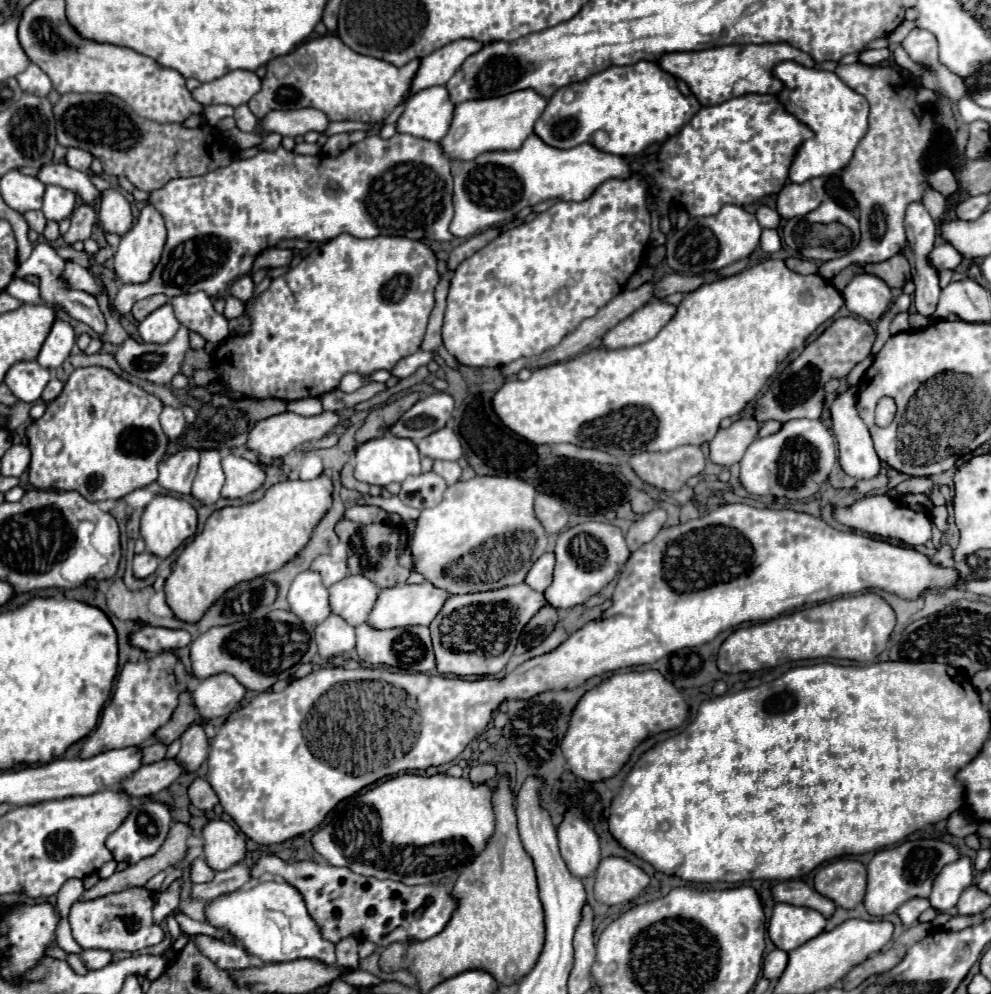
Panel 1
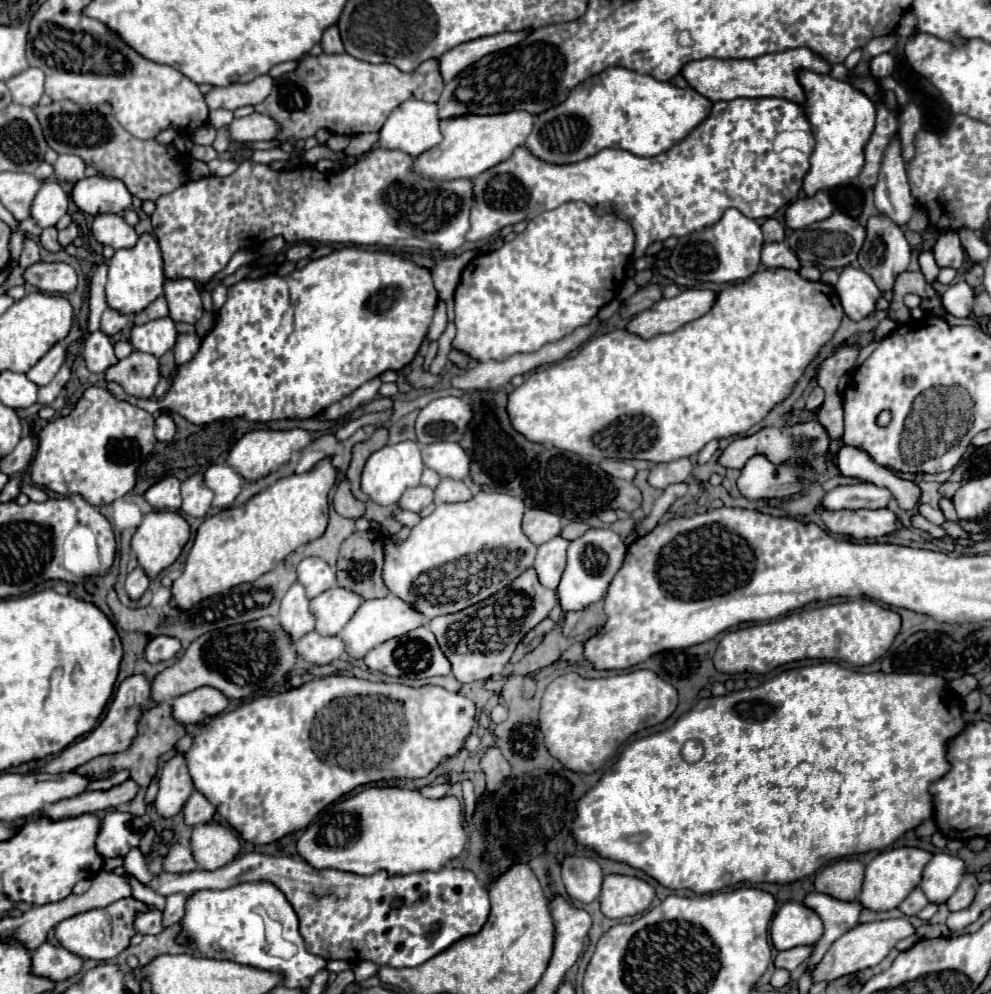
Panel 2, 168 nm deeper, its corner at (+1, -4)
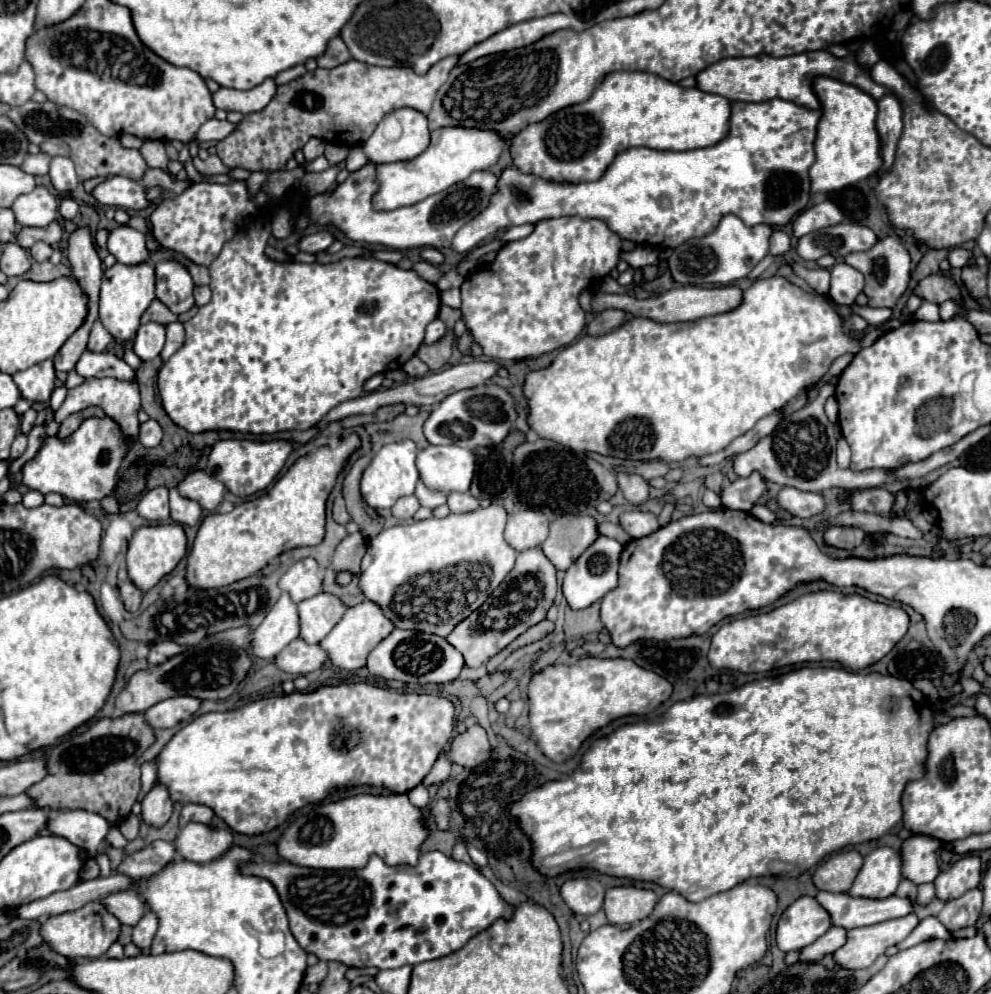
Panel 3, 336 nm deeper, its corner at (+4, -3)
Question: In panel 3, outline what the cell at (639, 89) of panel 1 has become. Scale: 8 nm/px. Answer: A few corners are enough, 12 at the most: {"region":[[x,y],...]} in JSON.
{"region":[[642,71],[512,139],[516,167],[598,179],[628,147],[690,151],[730,101]]}

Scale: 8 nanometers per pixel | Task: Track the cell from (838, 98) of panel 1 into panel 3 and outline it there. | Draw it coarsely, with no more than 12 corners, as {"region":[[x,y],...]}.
{"region":[[816,77],[822,103],[810,193],[840,191],[880,165],[876,101]]}

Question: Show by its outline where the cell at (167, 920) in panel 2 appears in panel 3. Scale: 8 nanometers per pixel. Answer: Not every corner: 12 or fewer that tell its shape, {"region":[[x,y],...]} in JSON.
{"region":[[148,911],[134,927],[132,943],[150,949],[160,925],[158,915]]}

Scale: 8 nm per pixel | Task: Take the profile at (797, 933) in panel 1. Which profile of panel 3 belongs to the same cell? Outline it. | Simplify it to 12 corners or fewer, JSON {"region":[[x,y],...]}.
{"region":[[814,897],[796,899],[776,925],[780,951],[798,951],[832,927]]}

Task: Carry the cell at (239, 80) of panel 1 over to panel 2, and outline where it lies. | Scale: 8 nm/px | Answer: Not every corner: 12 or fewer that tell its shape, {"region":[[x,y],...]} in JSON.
{"region":[[271,76],[249,84],[213,88],[209,108],[237,110],[261,104],[273,88]]}

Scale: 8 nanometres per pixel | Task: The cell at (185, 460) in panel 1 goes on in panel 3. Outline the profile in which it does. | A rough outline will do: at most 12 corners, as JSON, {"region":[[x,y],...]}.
{"region":[[156,487],[136,511],[154,523],[168,521],[168,489]]}

